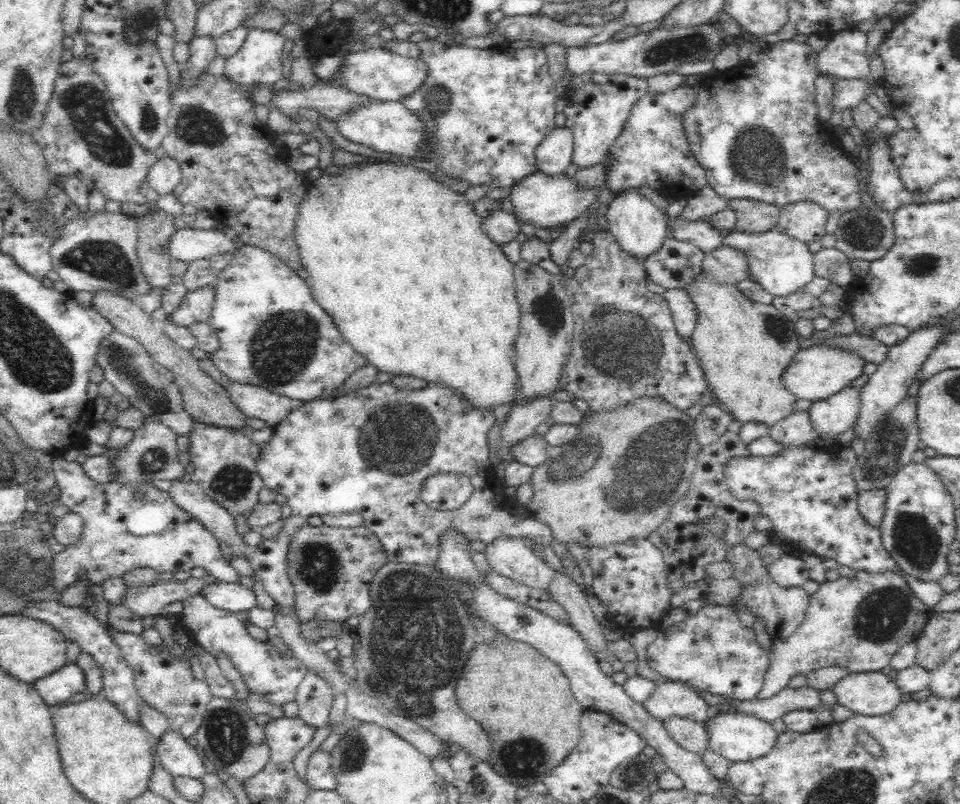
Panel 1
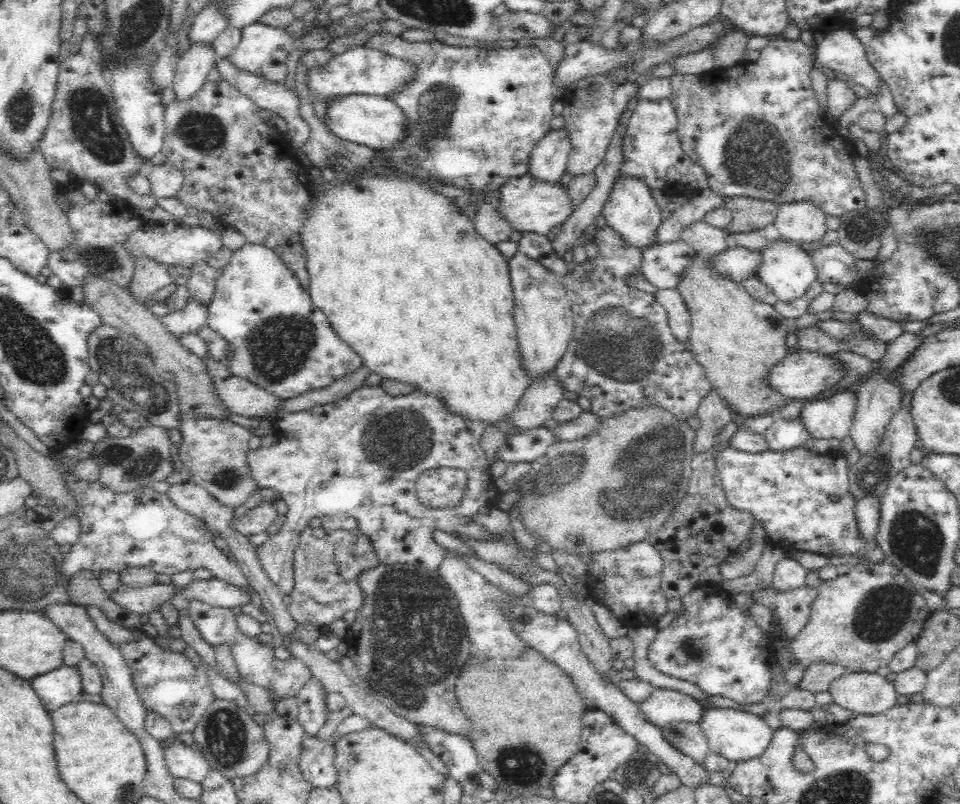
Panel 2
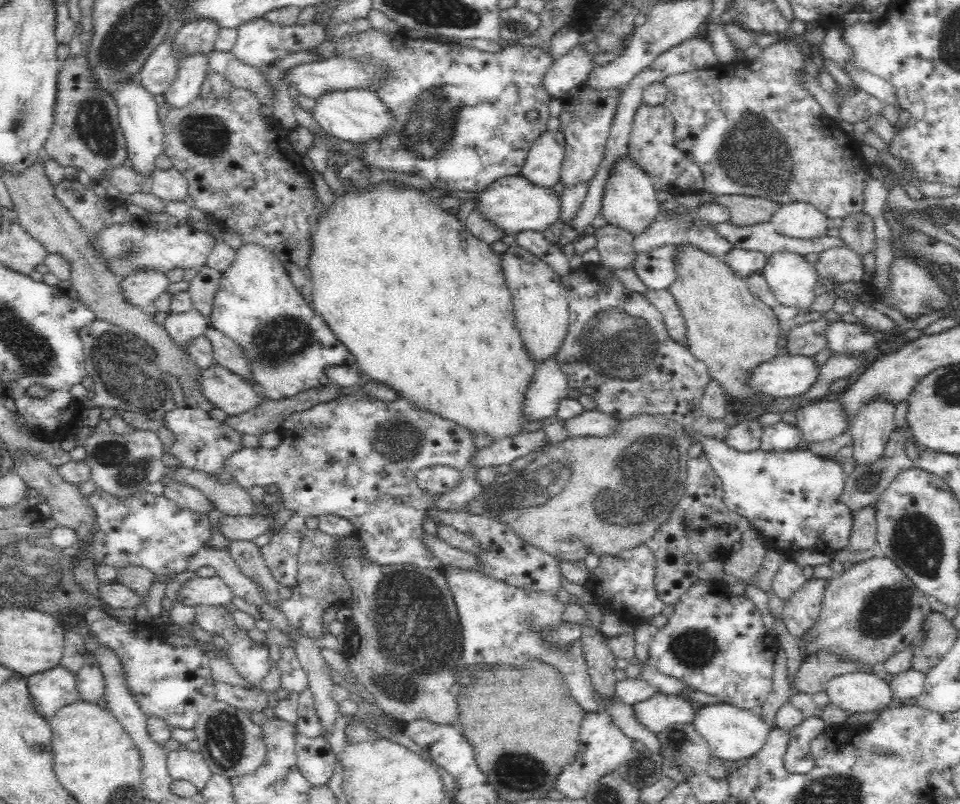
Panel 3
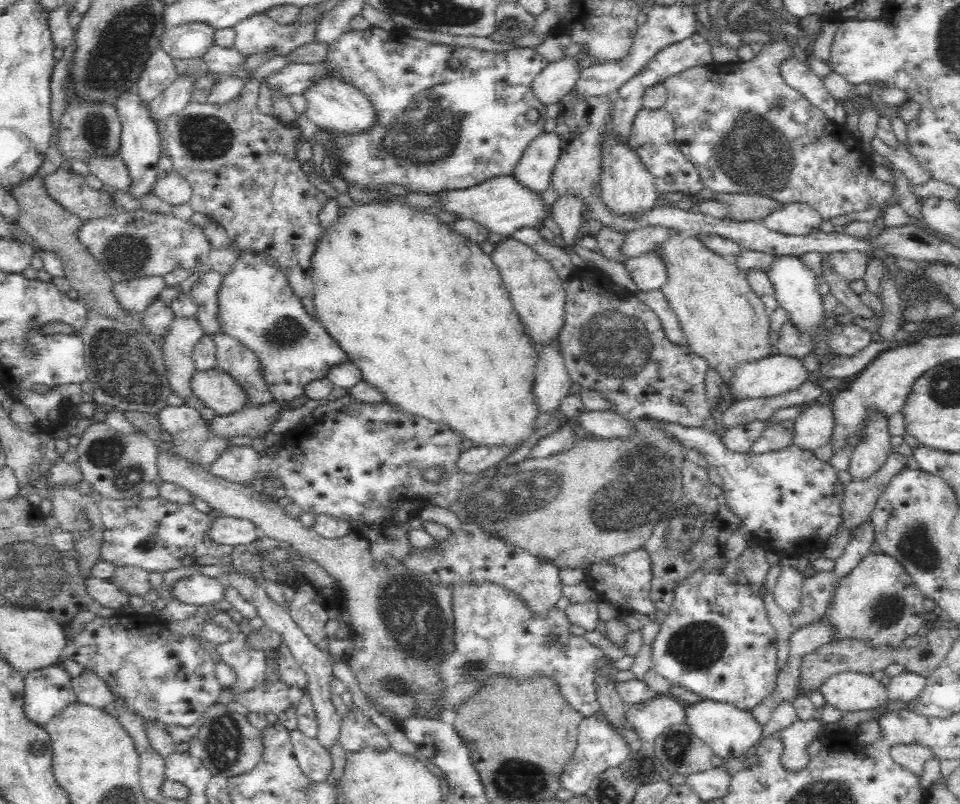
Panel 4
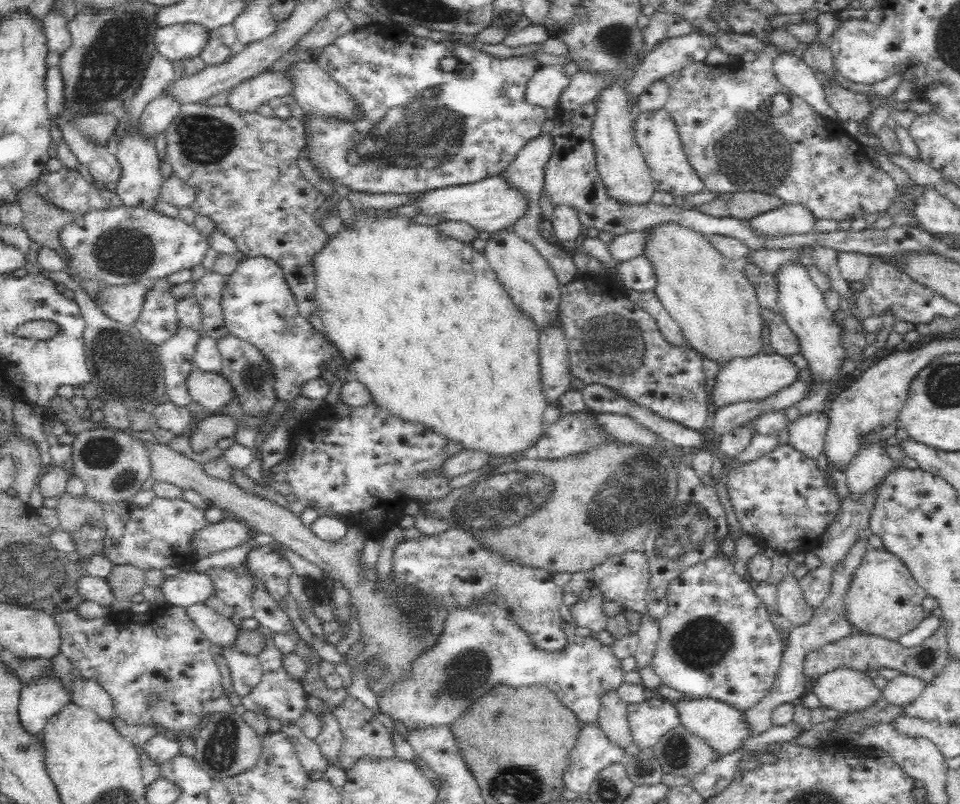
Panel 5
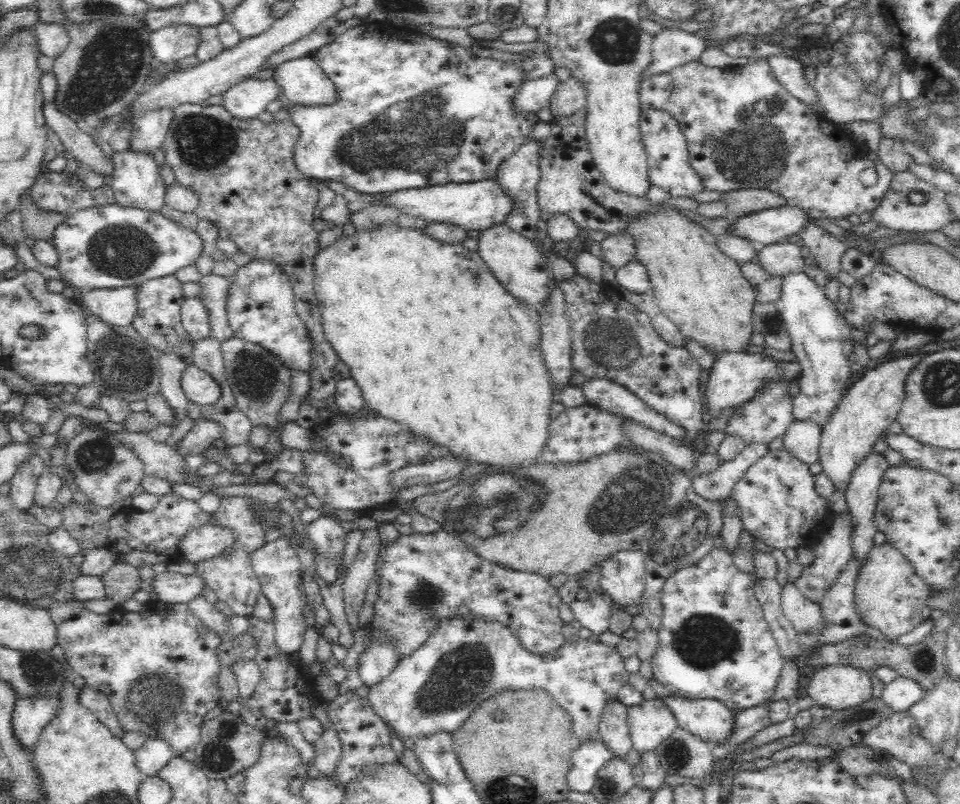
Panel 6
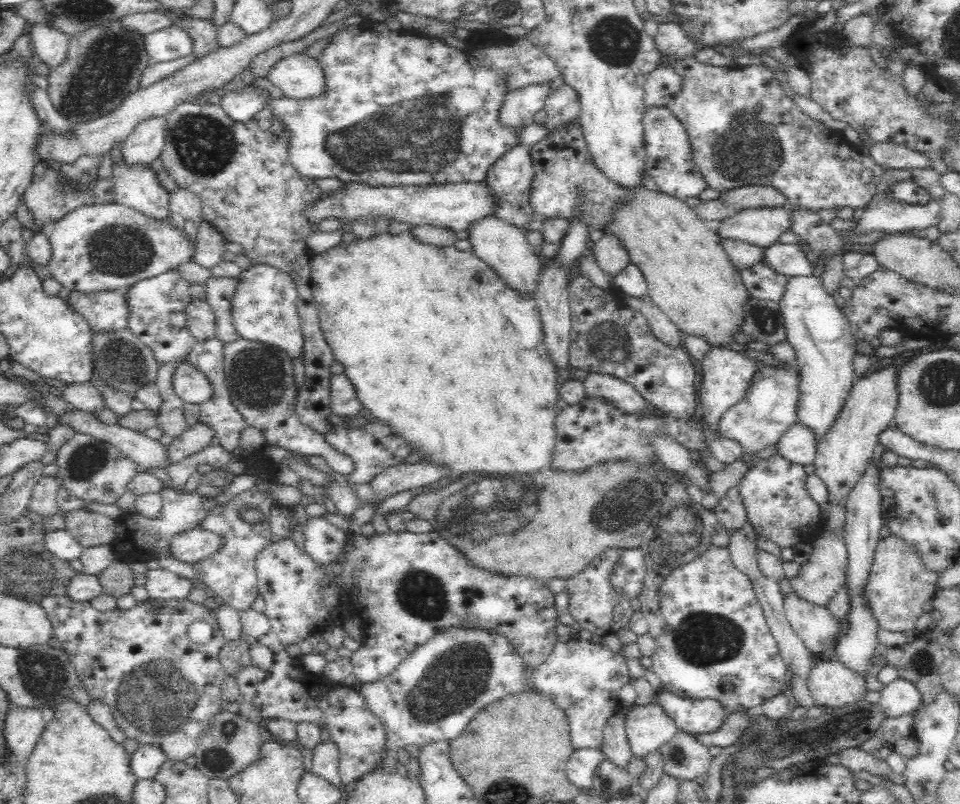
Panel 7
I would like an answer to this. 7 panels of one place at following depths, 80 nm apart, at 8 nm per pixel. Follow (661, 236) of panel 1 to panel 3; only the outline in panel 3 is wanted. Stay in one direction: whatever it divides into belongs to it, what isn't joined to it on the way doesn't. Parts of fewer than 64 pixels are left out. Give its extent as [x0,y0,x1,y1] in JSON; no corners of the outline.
[602,157,662,238]

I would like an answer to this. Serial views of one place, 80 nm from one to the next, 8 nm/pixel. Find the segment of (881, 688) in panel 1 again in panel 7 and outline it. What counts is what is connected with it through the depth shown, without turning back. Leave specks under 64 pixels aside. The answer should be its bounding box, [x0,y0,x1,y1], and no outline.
[807,659,866,710]

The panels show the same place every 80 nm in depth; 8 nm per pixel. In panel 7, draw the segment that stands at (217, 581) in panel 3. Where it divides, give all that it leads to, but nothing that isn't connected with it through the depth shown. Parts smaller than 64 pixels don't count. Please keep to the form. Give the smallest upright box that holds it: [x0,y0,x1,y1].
[144,568,198,601]

